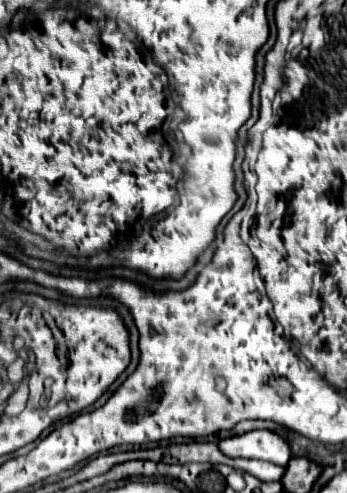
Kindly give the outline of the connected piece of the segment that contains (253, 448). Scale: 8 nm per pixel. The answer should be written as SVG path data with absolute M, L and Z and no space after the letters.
M248 431L236 437L226 437L218 443L220 451L228 457L244 457L244 459L262 459L274 465L286 467L286 463L292 459L290 445L272 431Z

